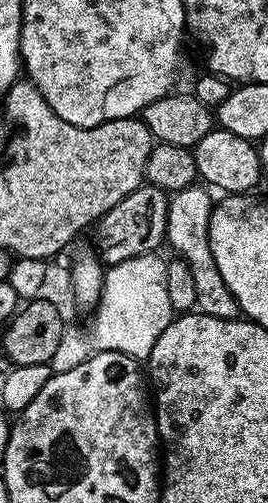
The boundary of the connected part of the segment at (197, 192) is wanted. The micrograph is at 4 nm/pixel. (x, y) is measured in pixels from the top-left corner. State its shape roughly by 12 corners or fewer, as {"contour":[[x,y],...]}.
{"contour":[[210,190],[169,197],[165,241],[189,265],[196,308],[234,320],[239,310],[209,242]]}

